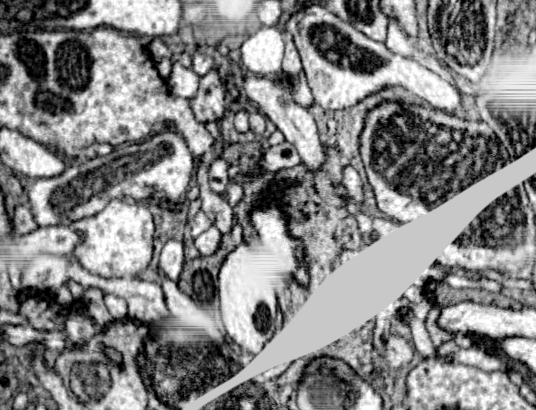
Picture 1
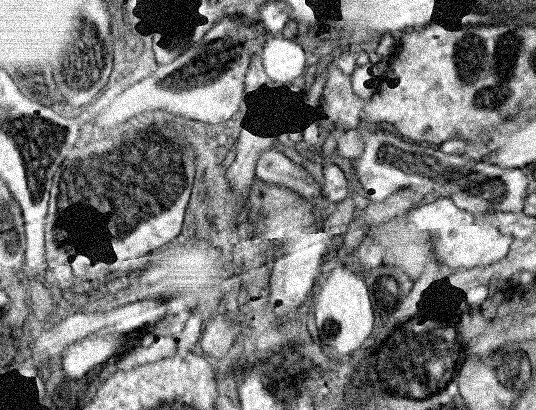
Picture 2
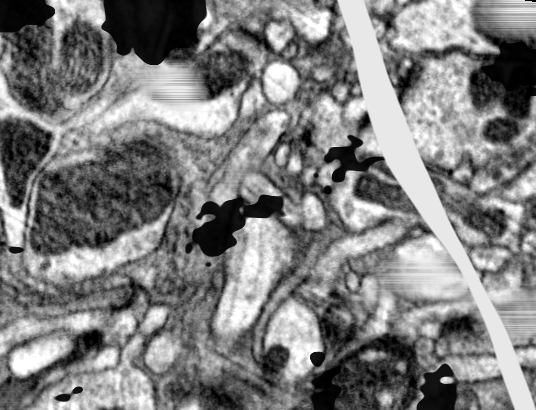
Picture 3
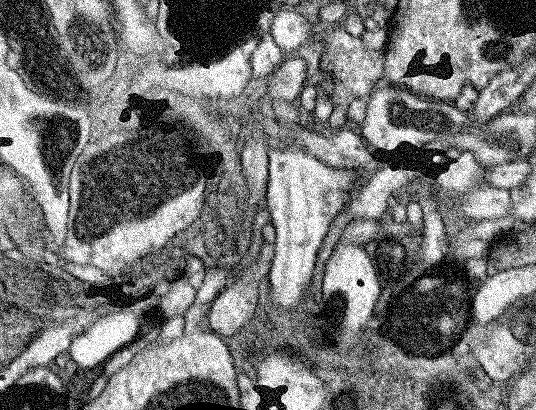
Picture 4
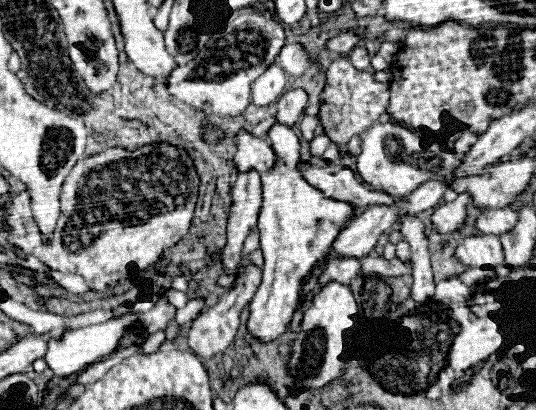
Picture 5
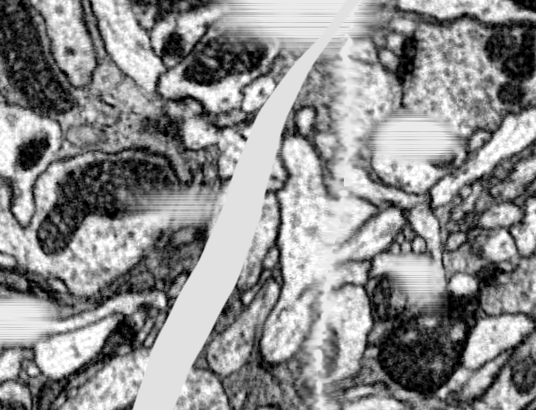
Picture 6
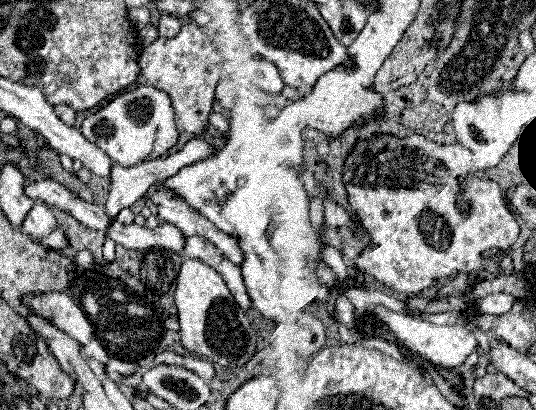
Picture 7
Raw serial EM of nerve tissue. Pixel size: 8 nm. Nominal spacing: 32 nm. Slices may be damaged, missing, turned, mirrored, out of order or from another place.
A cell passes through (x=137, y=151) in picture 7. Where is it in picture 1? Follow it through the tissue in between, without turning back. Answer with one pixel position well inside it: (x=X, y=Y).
(x=163, y=165)

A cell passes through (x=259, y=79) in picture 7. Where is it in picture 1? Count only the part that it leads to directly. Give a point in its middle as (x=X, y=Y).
(x=291, y=63)

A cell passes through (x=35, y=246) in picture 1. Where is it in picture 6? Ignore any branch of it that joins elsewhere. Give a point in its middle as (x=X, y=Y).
(x=501, y=215)

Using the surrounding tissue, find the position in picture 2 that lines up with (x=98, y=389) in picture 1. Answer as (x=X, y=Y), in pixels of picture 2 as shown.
(x=504, y=376)

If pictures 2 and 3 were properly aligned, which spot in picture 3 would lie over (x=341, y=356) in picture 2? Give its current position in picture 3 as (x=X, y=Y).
(x=287, y=381)

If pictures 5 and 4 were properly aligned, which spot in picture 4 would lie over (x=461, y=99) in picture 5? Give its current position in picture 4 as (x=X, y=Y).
(x=459, y=55)

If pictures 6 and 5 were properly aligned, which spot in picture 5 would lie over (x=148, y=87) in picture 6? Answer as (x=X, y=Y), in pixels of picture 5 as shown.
(x=164, y=85)

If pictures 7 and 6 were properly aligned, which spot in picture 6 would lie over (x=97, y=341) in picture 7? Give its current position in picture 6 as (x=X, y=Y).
(x=453, y=368)

